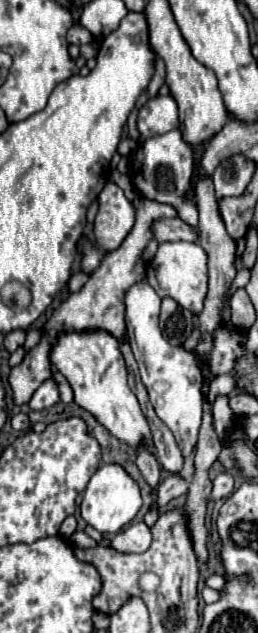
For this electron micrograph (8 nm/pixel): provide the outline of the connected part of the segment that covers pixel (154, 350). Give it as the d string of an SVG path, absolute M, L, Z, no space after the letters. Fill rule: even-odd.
M143 280L131 286L123 298L125 304L125 326L131 350L141 372L141 380L149 392L149 400L157 412L157 416L169 426L173 432L183 456L191 454L197 446L199 428L203 420L203 376L195 364L195 356L177 346L171 346L161 330L159 330L159 304L161 298L157 292Z

